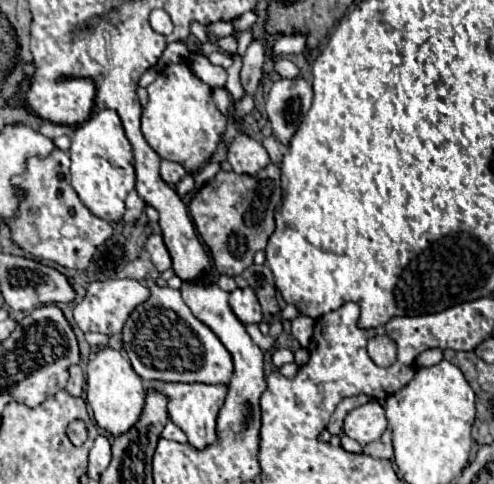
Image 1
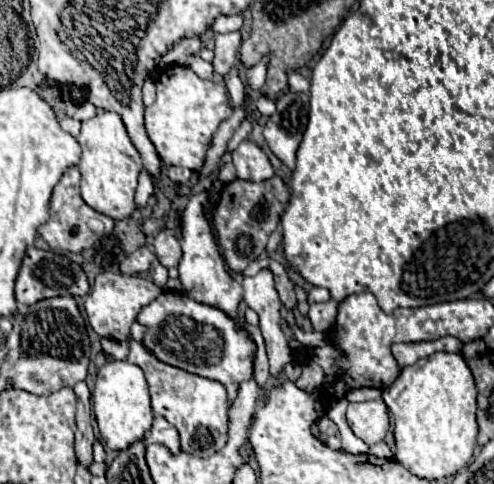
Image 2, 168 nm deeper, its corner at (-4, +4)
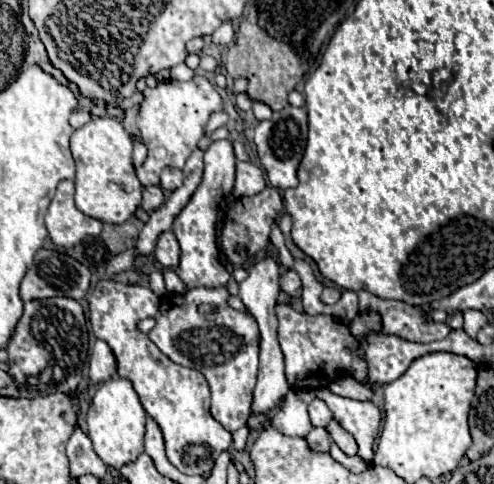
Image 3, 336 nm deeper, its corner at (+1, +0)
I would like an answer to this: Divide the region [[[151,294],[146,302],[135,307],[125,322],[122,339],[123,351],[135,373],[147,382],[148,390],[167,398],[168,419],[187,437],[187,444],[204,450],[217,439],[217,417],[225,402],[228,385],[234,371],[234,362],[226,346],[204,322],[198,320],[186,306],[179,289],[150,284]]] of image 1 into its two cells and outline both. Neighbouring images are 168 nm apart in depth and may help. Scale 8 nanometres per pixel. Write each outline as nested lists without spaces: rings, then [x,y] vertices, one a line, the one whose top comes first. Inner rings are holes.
[[[150,284],[151,294],[146,302],[135,307],[125,322],[123,351],[143,381],[222,384],[228,386],[234,371],[234,362],[226,346],[204,322],[198,320],[186,306],[179,289]]]
[[[147,382],[148,390],[161,393],[167,398],[168,419],[178,426],[187,437],[187,444],[196,450],[204,450],[217,439],[217,417],[225,402],[228,387],[222,384]]]

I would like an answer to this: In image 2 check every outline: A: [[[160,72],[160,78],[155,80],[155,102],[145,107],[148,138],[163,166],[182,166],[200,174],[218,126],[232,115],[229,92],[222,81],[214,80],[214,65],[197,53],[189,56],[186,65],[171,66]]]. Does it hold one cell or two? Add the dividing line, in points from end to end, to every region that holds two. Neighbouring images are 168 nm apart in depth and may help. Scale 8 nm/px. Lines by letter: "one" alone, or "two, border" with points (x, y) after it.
A: two, border (185, 66), (188, 66), (200, 77), (213, 80)

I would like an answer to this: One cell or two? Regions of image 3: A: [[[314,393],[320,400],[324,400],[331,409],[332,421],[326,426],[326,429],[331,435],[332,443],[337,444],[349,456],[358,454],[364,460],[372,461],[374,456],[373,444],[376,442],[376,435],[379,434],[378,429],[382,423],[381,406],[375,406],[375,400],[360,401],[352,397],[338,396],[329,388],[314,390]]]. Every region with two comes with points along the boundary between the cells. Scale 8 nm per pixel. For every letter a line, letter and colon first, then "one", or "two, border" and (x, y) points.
A: two, border (332, 421), (334, 420), (356, 441), (358, 453)

